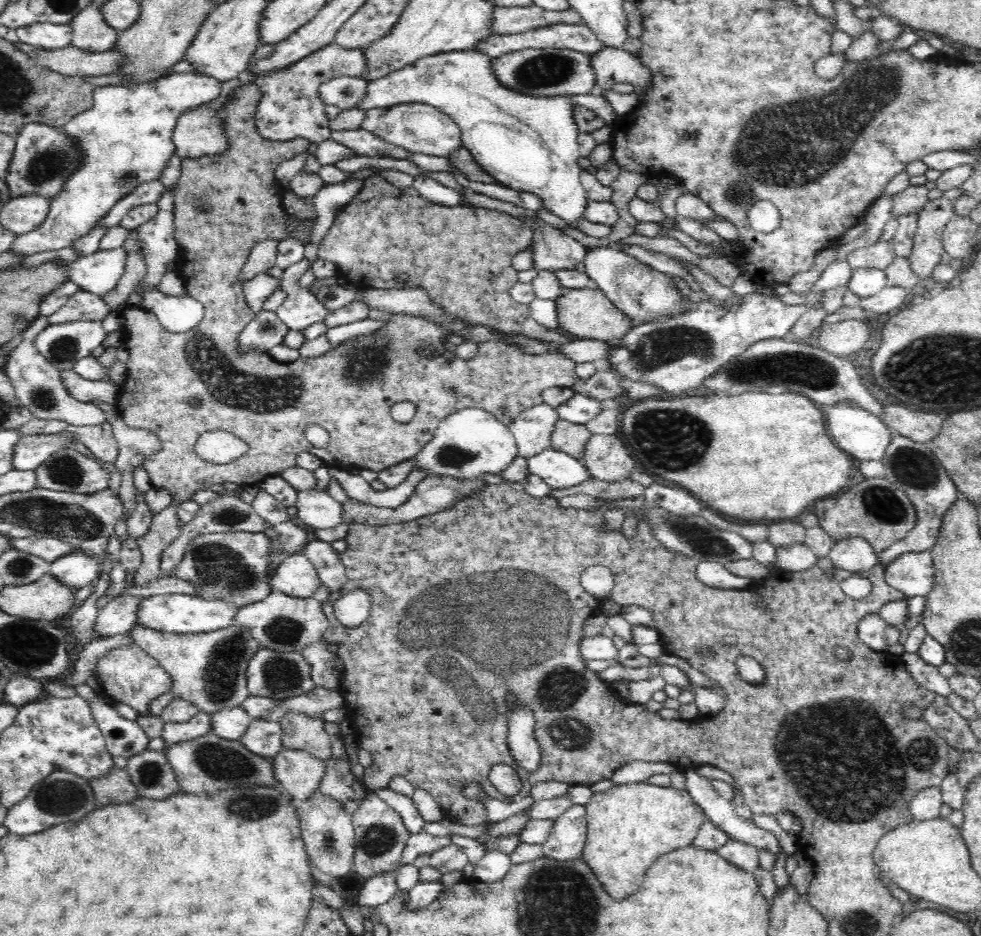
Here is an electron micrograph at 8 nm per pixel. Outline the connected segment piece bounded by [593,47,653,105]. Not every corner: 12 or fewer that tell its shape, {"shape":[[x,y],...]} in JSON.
{"shape":[[606,47],[593,60],[594,94],[628,83],[641,98],[652,71],[624,48]]}

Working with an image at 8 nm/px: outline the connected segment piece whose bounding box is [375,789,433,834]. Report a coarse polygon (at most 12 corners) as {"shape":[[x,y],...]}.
{"shape":[[390,789],[375,793],[400,815],[410,834],[433,813]]}

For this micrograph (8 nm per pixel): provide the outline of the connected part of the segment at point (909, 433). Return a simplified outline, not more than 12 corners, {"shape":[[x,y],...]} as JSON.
{"shape":[[886,406],[881,420],[916,443],[929,443],[944,420],[934,412]]}

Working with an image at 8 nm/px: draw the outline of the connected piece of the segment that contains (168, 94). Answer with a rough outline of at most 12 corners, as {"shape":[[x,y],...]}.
{"shape":[[174,73],[96,87],[64,126],[80,168],[8,252],[70,247],[176,150],[220,81]]}

